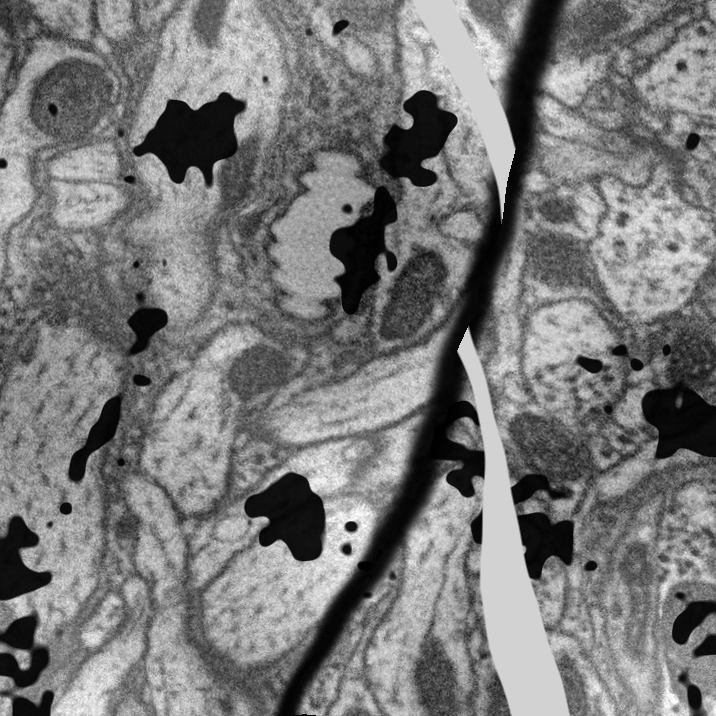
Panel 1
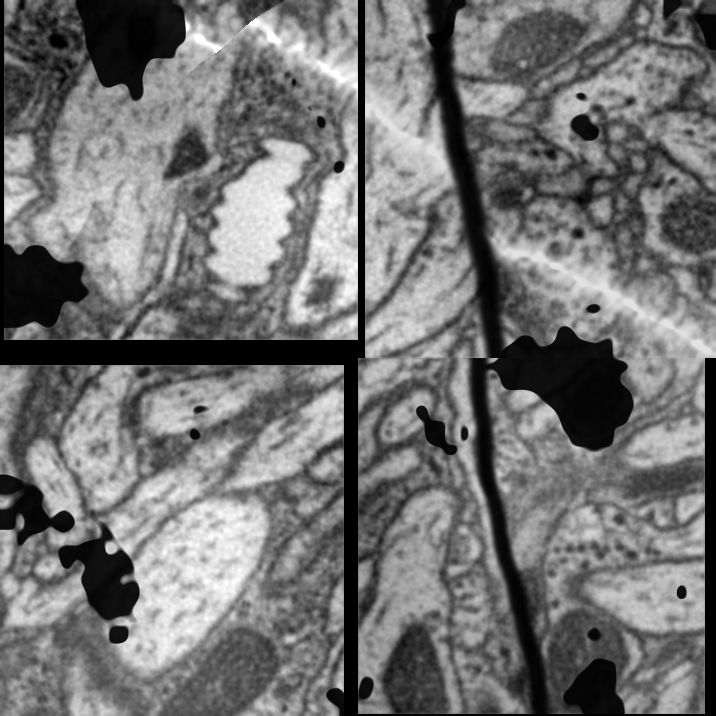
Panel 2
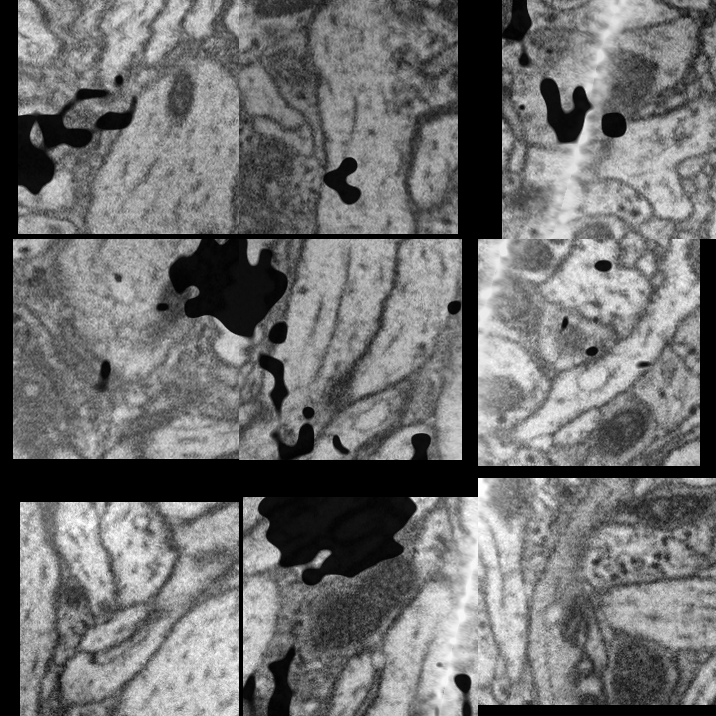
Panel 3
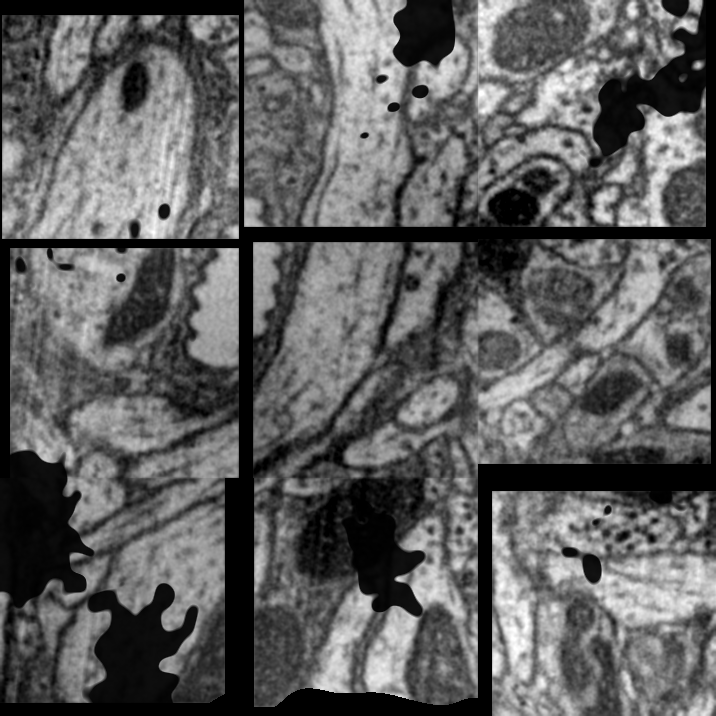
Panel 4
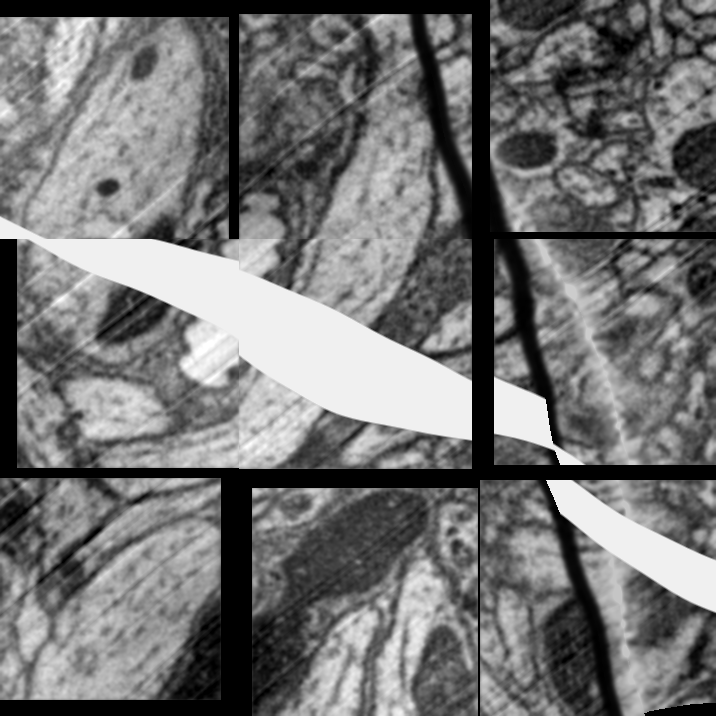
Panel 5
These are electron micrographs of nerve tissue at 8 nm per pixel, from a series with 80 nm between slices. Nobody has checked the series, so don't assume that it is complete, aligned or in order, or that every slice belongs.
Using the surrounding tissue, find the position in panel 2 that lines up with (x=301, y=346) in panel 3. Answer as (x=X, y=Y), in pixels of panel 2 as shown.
(x=318, y=285)

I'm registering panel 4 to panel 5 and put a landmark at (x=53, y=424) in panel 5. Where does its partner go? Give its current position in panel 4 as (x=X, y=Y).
(x=46, y=447)

